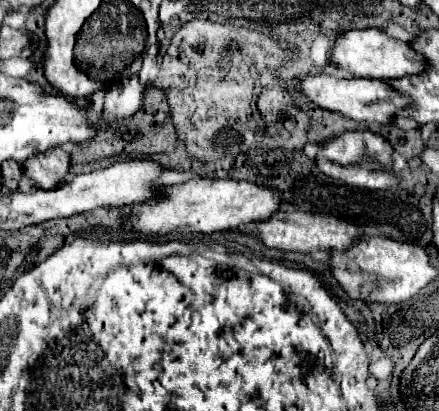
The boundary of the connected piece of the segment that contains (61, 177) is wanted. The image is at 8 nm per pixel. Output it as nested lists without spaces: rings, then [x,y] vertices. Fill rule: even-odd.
[[[52,148],[52,152],[42,152],[40,156],[32,156],[32,160],[24,162],[24,174],[34,178],[40,188],[52,190],[58,184],[66,182],[66,174],[70,170],[70,154]]]

